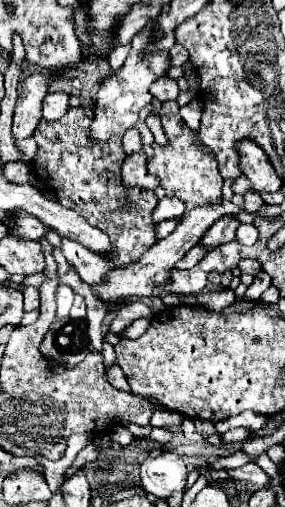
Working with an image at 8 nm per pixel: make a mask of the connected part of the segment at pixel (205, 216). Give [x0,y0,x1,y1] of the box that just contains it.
[92,203,245,307]

